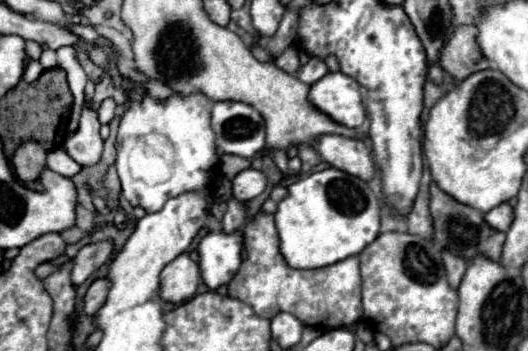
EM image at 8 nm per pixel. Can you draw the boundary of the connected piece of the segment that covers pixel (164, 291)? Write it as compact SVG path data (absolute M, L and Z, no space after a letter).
M184 252L176 256L160 274L160 298L170 304L182 304L196 294L200 268Z

